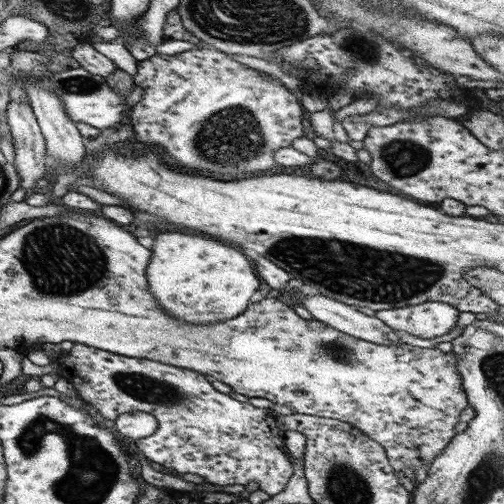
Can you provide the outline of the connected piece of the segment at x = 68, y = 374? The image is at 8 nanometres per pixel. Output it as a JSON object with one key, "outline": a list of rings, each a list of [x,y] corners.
{"outline":[[[73,343],[69,350],[62,350],[60,357],[58,358],[58,371],[61,378],[65,378],[69,384],[73,384],[73,388],[76,390],[76,396],[82,401],[89,403],[98,414],[106,418],[107,420],[115,420],[119,414],[125,412],[146,412],[155,417],[156,429],[145,438],[137,438],[134,440],[134,444],[137,450],[141,451],[141,454],[145,456],[145,459],[151,462],[157,463],[168,470],[172,470],[178,475],[192,474],[199,476],[203,479],[203,482],[209,484],[217,484],[217,486],[227,486],[227,484],[241,484],[246,486],[249,483],[258,484],[258,490],[263,491],[271,498],[276,496],[278,492],[283,490],[285,483],[293,474],[293,470],[288,458],[288,447],[285,443],[284,432],[277,428],[274,422],[274,414],[269,408],[257,408],[246,402],[239,402],[231,396],[223,393],[219,393],[215,388],[211,387],[211,379],[202,375],[199,372],[189,370],[188,368],[179,368],[170,364],[163,364],[154,360],[147,360],[146,358],[121,356],[120,354],[113,354],[110,352],[102,351],[101,349],[91,348],[90,346]]]}

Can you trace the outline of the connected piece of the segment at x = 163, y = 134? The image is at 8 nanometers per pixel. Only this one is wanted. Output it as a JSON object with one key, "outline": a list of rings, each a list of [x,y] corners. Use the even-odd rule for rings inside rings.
{"outline":[[[205,46],[202,49],[190,49],[175,55],[166,56],[165,54],[155,53],[147,60],[137,61],[136,74],[133,77],[134,84],[142,89],[142,95],[139,102],[130,109],[130,123],[123,133],[123,136],[133,142],[143,142],[148,146],[155,146],[158,151],[163,150],[163,154],[167,154],[167,158],[171,158],[171,160],[167,160],[167,162],[177,164],[177,166],[181,166],[181,168],[185,168],[185,170],[193,170],[193,172],[203,172],[203,170],[207,170],[205,174],[209,174],[209,176],[213,176],[213,178],[217,178],[217,180],[237,180],[237,178],[251,177],[275,166],[276,162],[272,159],[272,154],[278,148],[285,148],[287,145],[291,145],[291,141],[295,140],[295,138],[306,135],[300,123],[302,118],[301,114],[303,114],[302,107],[295,99],[295,96],[293,96],[279,80],[260,71],[251,69],[248,65],[232,60],[231,55],[219,52],[216,48],[211,46]]]}

